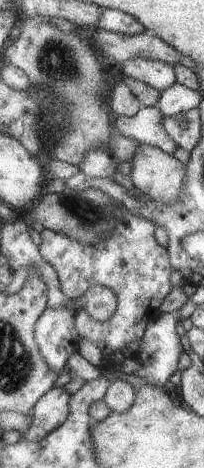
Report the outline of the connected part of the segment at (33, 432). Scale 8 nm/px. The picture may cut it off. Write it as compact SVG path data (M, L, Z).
M53 386L32 407L32 423L22 437L29 441L47 437L67 419L69 412L70 394L63 386Z

